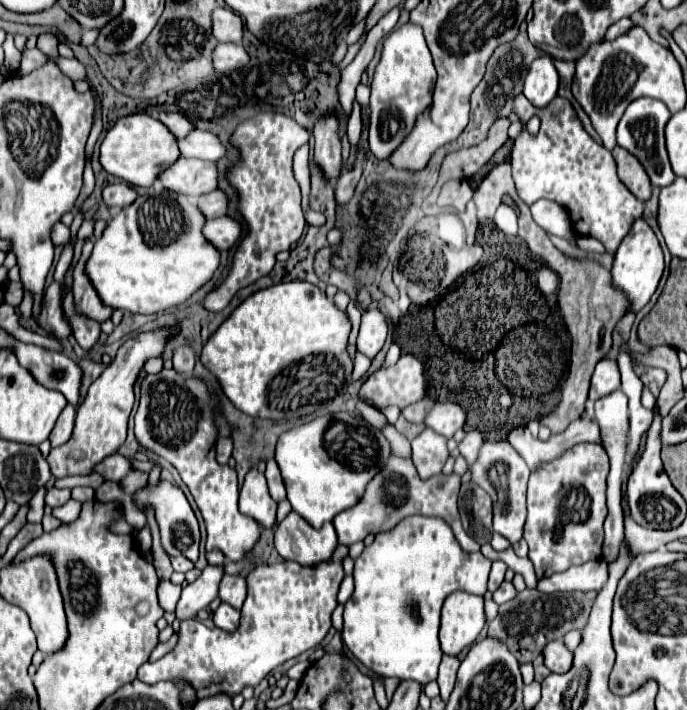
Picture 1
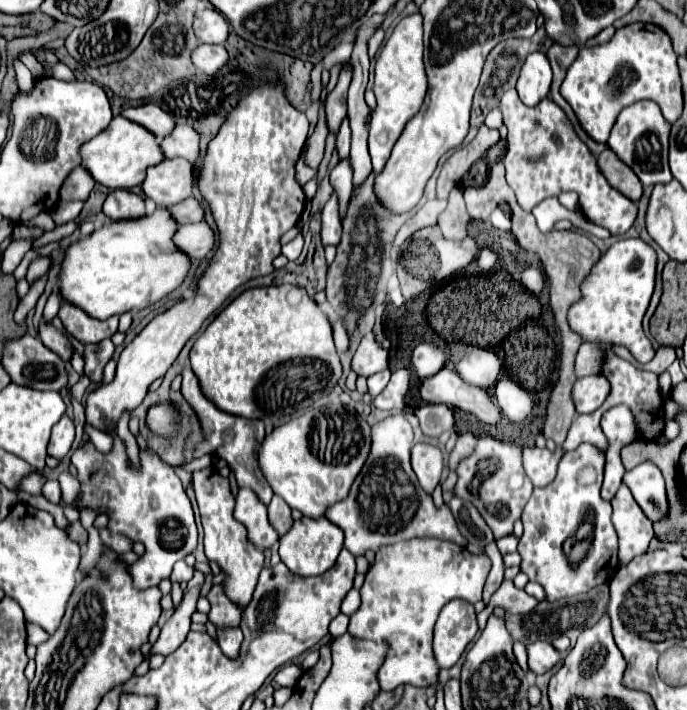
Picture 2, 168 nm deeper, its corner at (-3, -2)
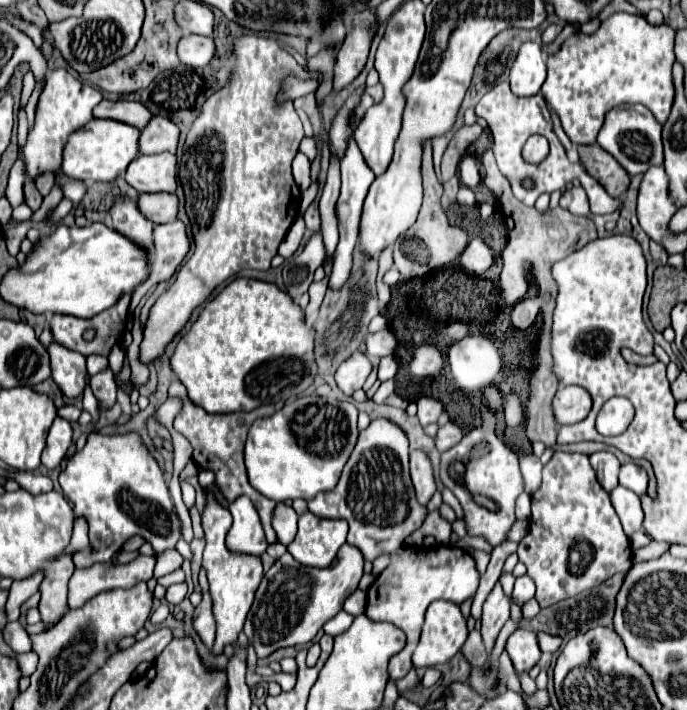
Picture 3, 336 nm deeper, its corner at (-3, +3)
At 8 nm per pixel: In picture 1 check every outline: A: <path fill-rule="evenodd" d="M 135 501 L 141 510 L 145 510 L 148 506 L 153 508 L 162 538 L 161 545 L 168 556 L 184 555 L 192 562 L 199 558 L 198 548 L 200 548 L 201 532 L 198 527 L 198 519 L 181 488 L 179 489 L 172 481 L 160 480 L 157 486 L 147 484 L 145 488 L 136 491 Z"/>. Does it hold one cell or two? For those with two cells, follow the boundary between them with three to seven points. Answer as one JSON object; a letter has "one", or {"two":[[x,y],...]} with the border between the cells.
{"A":"one"}

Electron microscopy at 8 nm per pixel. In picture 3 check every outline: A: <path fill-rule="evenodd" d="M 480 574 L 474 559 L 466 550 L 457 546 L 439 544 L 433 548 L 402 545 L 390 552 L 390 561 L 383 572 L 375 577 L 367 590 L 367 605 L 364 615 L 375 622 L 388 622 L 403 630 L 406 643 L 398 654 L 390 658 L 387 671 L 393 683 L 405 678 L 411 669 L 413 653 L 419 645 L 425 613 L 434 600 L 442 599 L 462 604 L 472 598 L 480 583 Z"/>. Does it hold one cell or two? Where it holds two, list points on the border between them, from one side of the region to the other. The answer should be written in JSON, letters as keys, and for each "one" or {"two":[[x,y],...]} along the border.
{"A":"one"}

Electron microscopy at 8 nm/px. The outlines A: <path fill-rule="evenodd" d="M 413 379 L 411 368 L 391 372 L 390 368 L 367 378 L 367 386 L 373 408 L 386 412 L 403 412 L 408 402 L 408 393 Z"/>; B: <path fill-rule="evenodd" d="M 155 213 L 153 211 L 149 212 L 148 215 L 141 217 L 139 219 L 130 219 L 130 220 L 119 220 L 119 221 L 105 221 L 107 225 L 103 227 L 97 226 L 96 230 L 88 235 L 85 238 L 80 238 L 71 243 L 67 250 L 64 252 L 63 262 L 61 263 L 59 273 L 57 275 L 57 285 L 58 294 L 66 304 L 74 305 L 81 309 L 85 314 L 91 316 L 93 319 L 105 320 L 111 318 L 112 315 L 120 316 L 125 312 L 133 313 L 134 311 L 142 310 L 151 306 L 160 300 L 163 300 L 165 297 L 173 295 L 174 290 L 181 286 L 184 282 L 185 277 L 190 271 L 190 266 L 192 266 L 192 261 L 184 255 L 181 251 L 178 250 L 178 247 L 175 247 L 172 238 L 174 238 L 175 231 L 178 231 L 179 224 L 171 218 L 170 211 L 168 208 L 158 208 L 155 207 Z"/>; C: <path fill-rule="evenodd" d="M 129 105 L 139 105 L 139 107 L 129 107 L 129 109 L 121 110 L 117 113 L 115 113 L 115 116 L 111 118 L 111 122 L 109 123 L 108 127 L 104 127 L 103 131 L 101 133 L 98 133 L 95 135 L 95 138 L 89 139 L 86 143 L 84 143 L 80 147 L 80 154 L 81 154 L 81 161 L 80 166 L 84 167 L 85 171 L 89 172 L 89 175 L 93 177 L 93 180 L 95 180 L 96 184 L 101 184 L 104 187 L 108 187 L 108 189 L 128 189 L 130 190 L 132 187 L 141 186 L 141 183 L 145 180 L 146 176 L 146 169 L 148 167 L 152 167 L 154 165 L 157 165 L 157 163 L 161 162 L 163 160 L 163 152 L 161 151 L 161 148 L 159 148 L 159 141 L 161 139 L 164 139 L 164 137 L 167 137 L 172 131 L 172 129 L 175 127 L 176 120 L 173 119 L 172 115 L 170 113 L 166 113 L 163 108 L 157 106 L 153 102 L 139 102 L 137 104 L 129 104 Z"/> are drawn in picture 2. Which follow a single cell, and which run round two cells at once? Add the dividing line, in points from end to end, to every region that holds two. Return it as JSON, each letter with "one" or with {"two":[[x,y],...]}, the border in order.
{"A":{"two":[[392,372],[386,385],[372,398]]},"B":"one","C":{"two":[[117,112],[133,122],[139,123],[158,141]]}}

